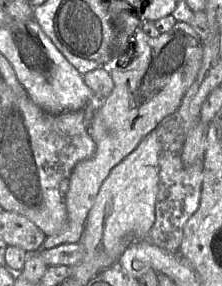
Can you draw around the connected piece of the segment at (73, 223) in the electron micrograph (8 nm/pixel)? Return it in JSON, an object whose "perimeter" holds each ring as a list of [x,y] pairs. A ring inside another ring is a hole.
{"perimeter":[[[177,21],[170,31],[160,33],[156,38],[149,37],[139,27],[132,38],[132,50],[123,56],[130,56],[125,66],[118,66],[116,58],[101,66],[112,77],[114,89],[103,100],[103,105],[88,128],[96,151],[91,158],[79,162],[73,169],[66,194],[68,222],[59,233],[46,237],[43,243],[45,249],[81,240],[89,212],[112,168],[178,110],[184,95],[198,76],[203,58],[203,42],[186,22]]]}

